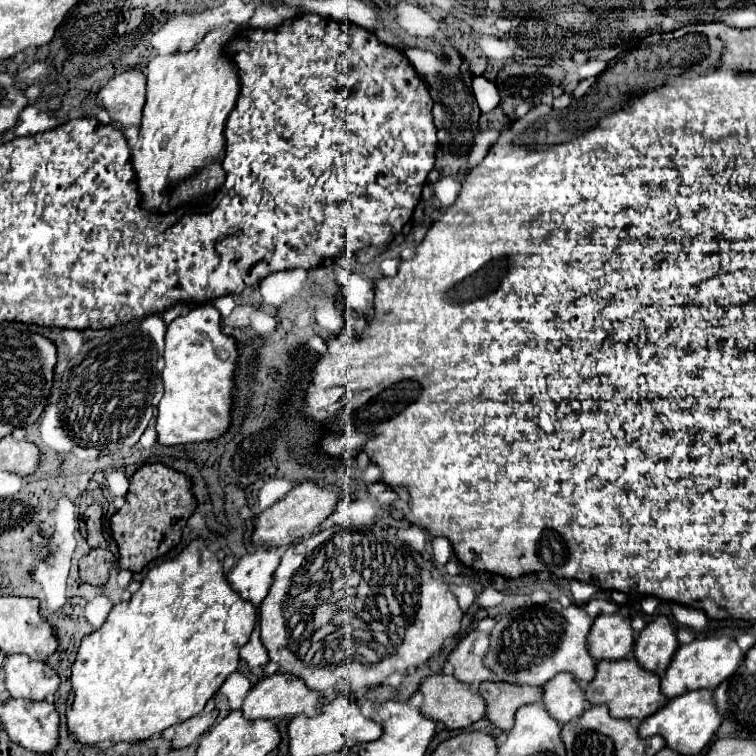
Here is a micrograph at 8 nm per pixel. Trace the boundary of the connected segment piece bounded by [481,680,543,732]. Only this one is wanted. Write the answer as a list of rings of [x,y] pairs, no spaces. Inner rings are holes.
[[[481,682],[481,694],[487,702],[489,720],[501,730],[511,730],[515,724],[517,708],[541,702],[541,686],[509,684],[509,682]]]

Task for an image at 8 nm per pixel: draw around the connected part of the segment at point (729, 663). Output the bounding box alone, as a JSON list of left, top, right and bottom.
[661,636,745,698]

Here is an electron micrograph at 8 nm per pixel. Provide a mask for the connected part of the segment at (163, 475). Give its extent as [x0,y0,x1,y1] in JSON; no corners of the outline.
[111,464,197,572]

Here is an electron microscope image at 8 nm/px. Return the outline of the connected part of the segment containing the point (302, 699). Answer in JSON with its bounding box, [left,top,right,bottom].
[243,672,321,720]

